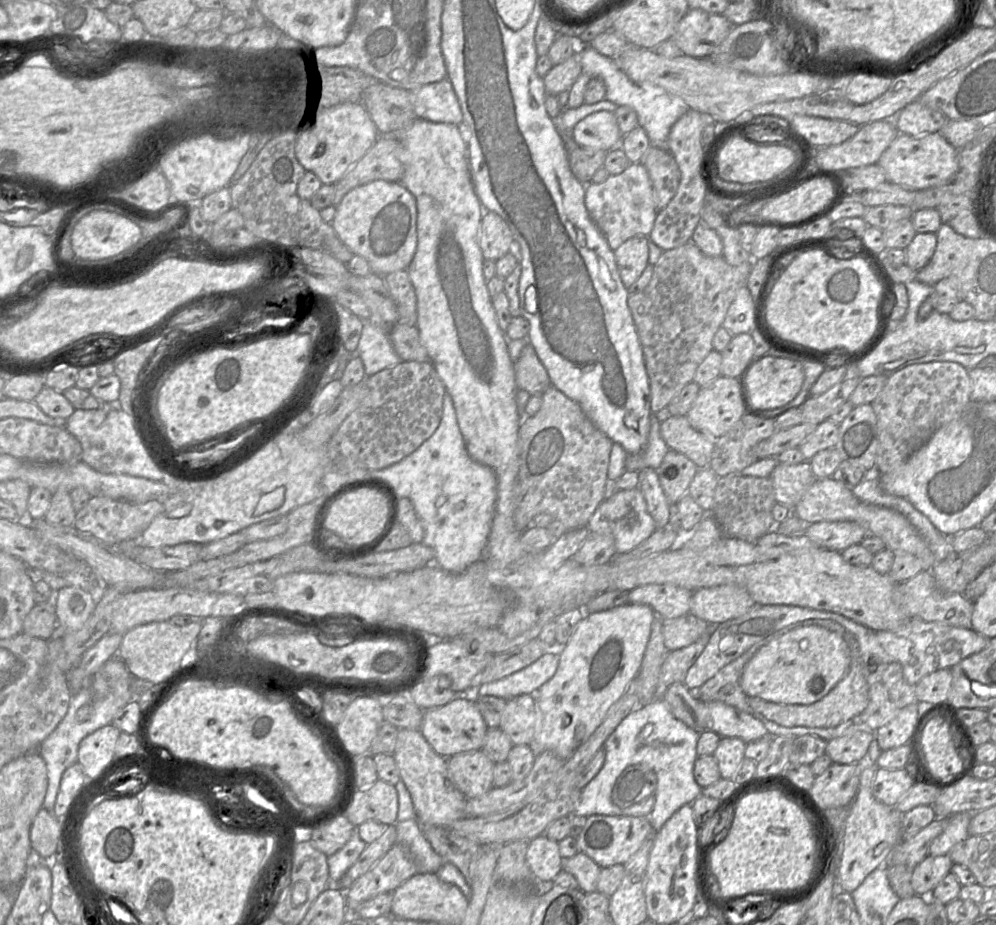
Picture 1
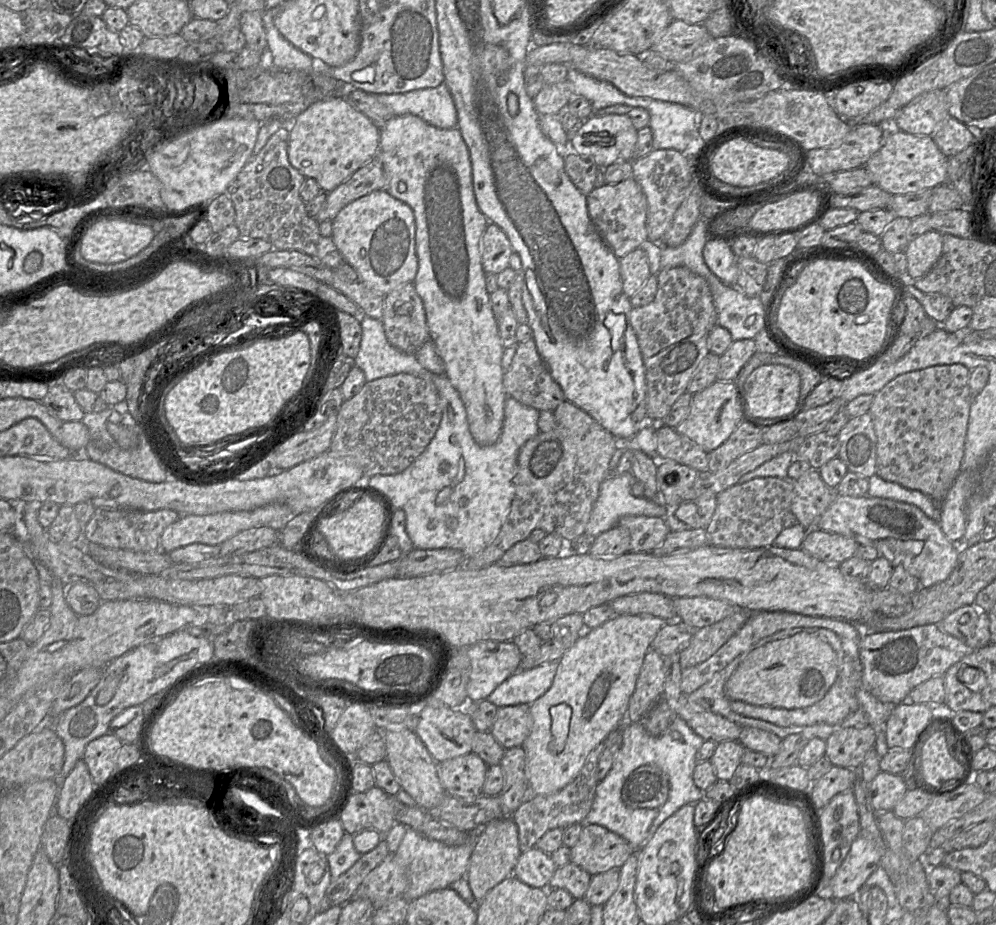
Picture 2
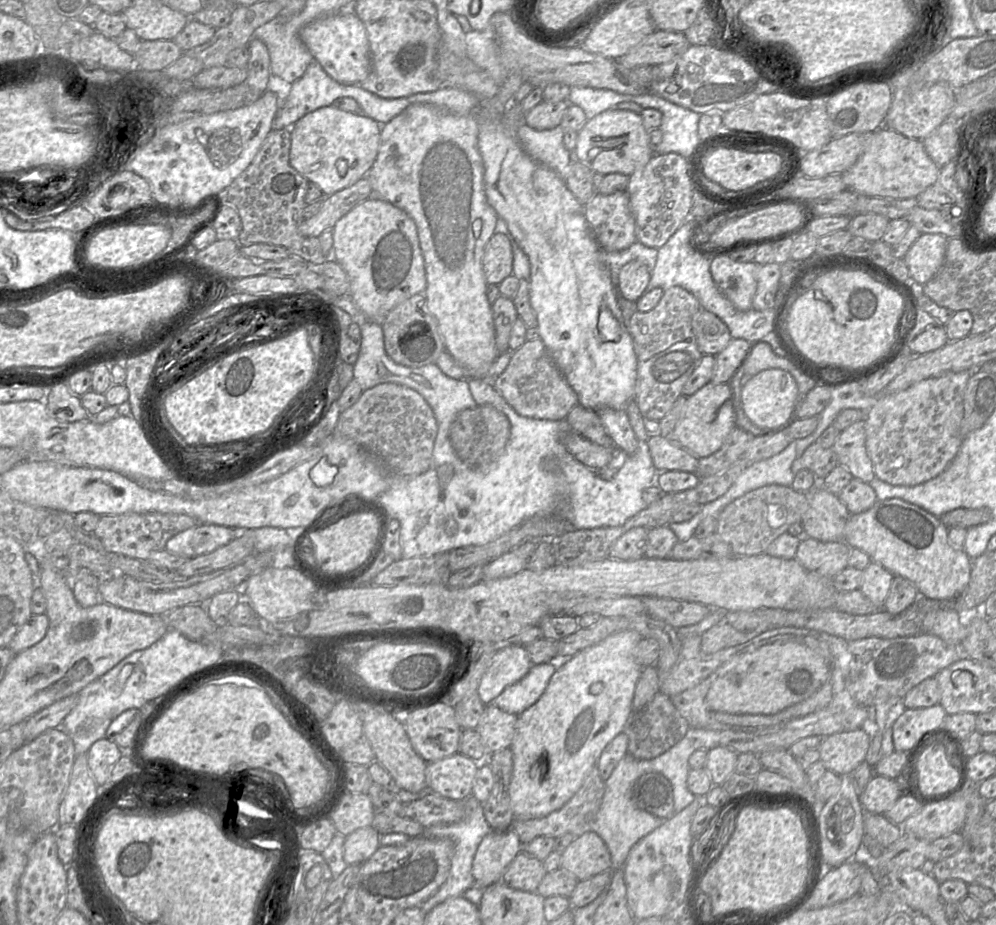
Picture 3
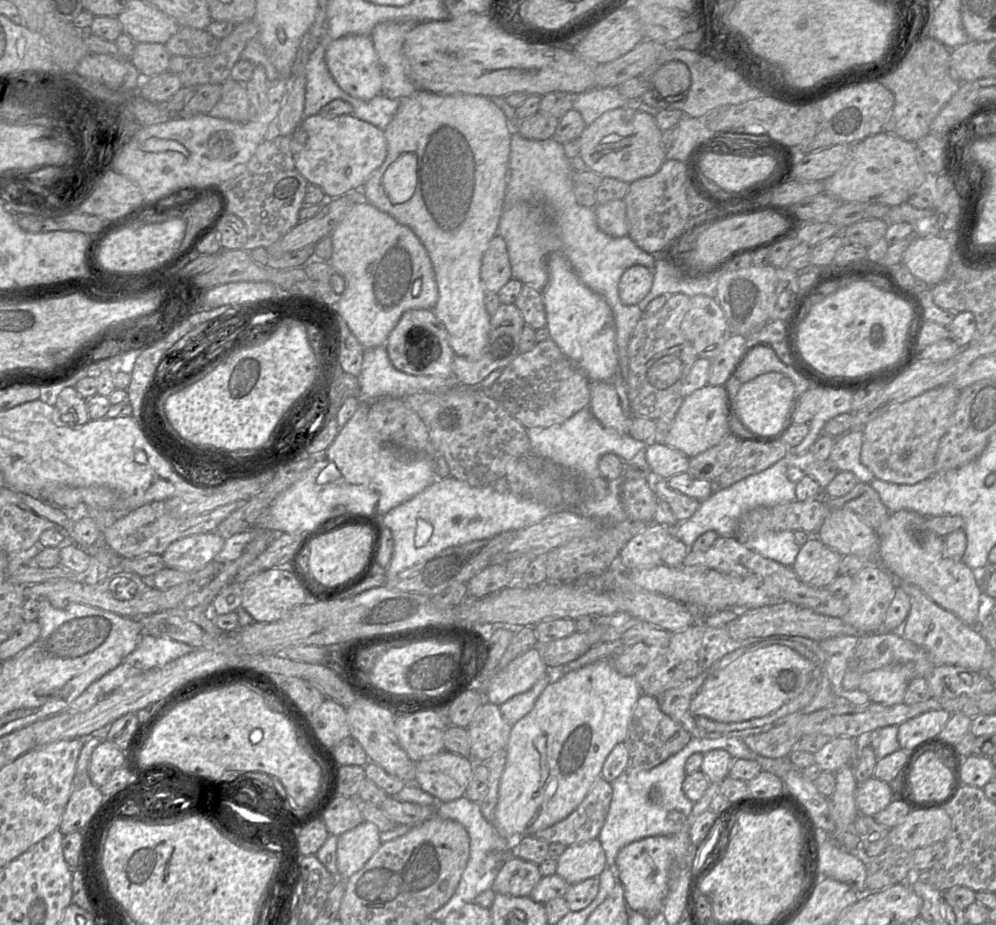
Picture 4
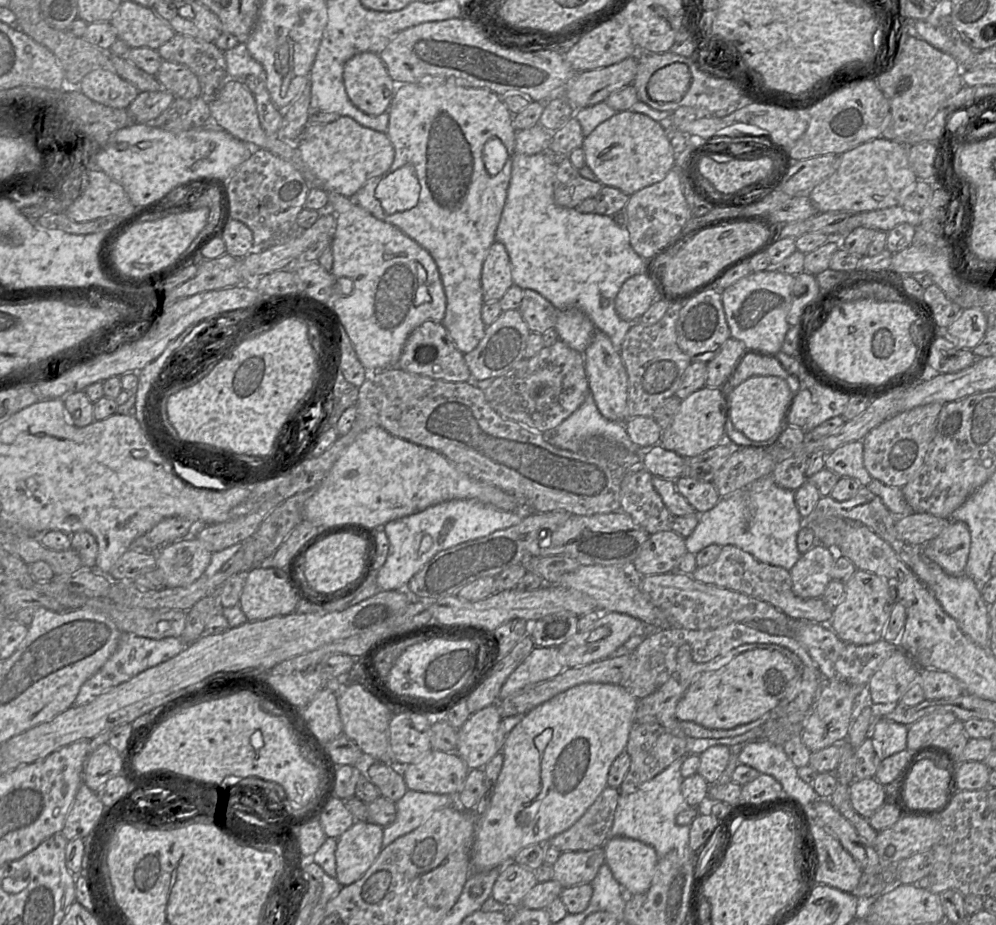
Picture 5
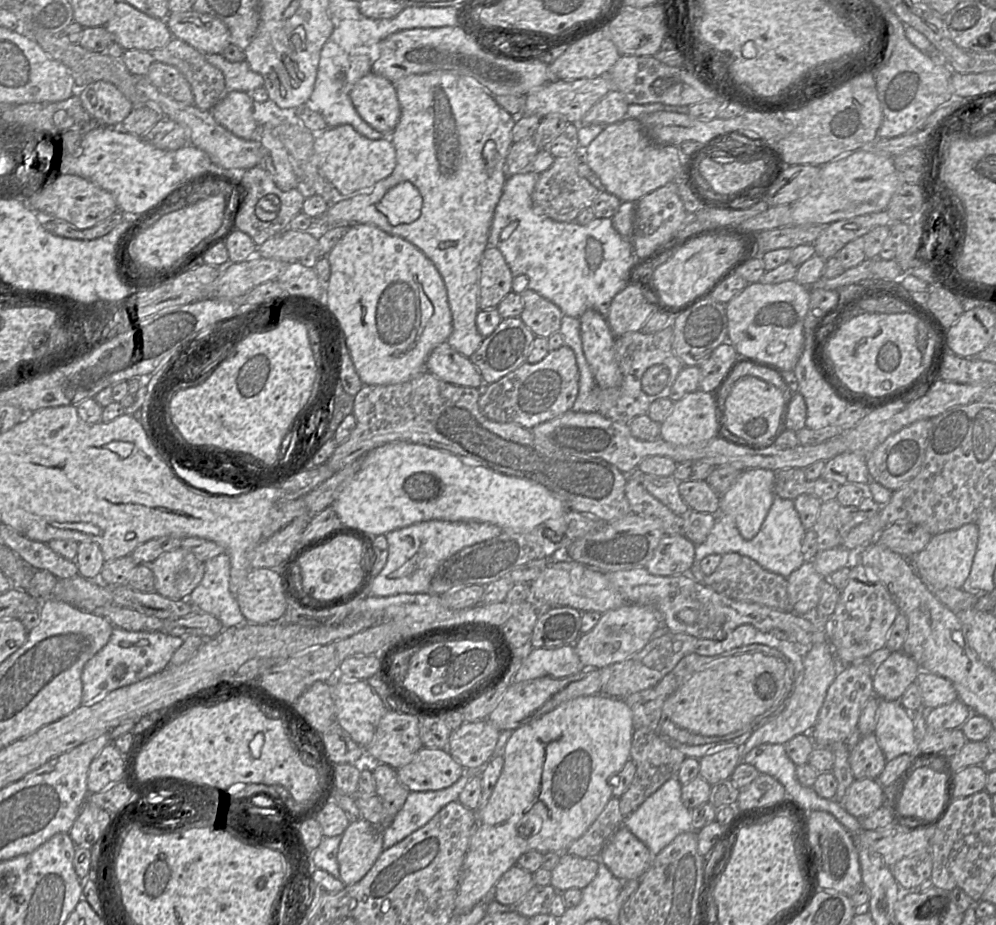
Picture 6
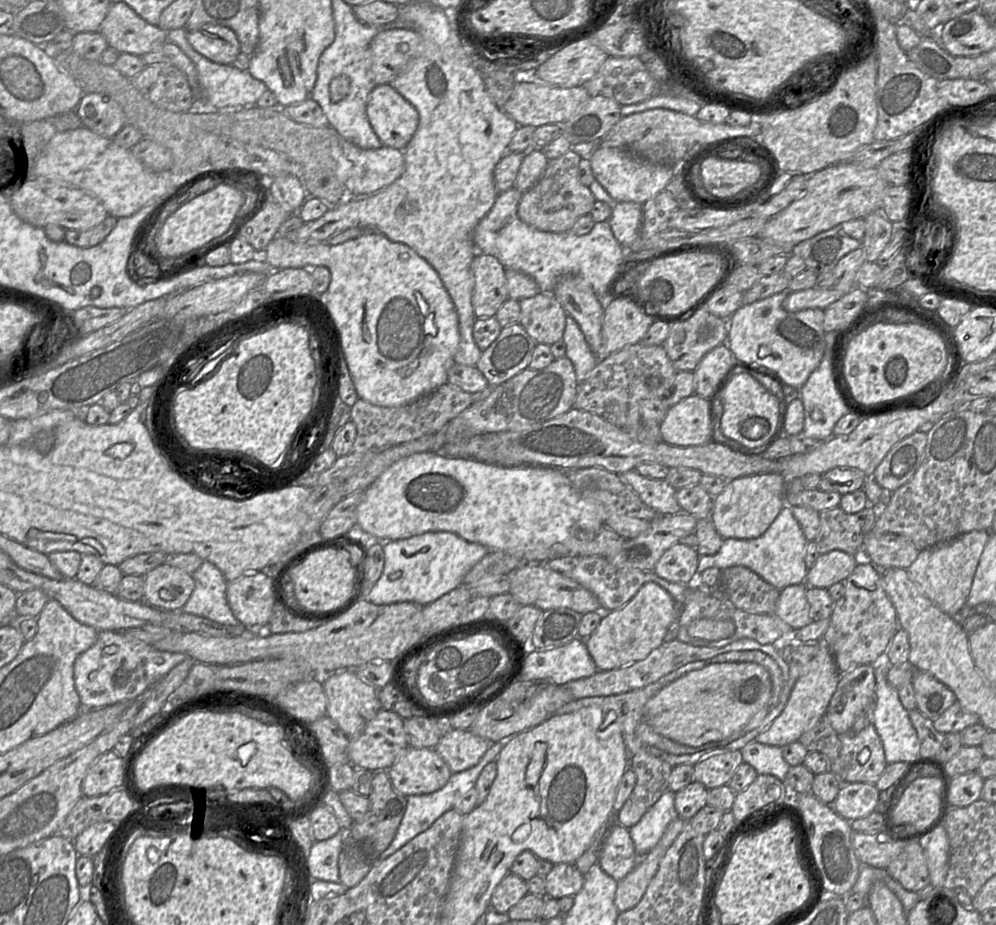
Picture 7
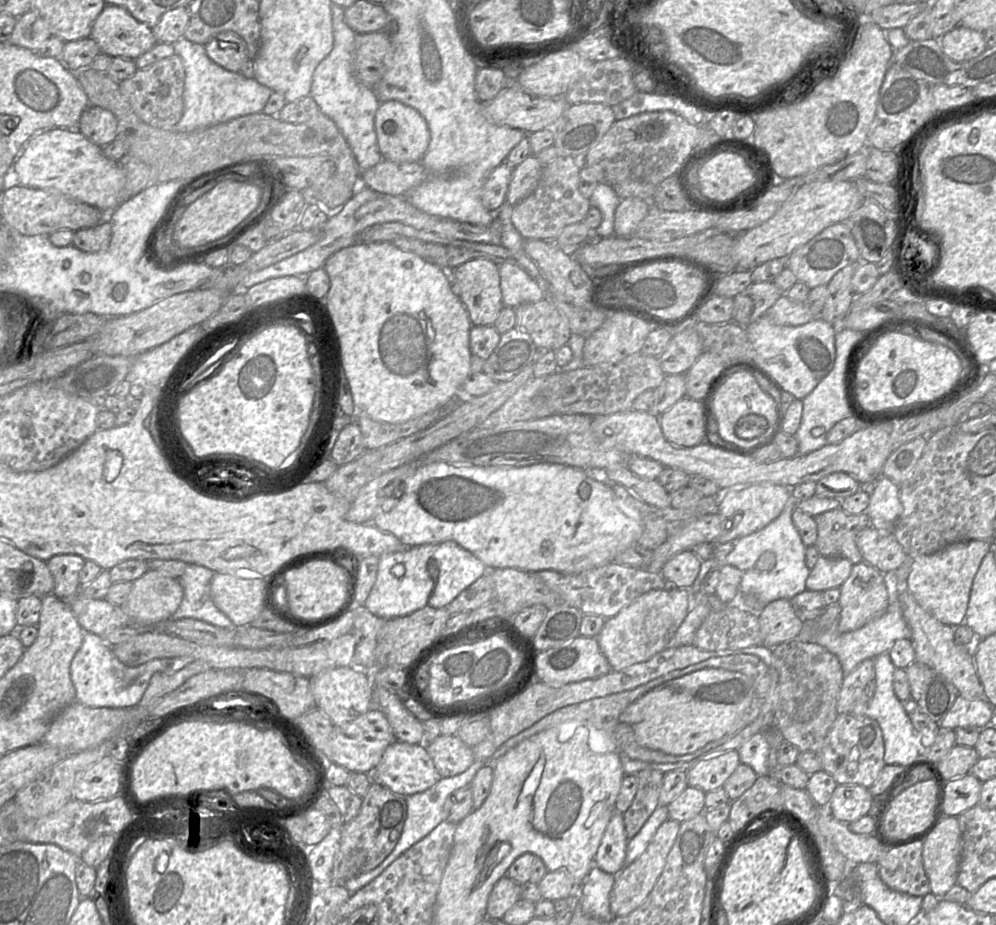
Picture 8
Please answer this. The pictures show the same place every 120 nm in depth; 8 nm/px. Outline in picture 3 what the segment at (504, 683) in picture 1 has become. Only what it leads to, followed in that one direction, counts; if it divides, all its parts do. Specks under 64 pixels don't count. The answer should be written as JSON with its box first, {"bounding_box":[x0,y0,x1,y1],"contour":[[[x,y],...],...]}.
{"bounding_box":[492,662,556,716],"contour":[[[551,662],[533,664],[521,680],[507,686],[492,704],[502,711],[519,716],[539,700],[556,669]]]}

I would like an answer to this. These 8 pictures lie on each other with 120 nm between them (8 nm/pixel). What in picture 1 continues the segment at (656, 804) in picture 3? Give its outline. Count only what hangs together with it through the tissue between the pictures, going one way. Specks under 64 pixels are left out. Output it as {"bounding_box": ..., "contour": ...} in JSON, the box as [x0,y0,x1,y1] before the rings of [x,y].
{"bounding_box":[610,766,657,808],"contour":[[[629,766],[617,778],[610,799],[616,806],[627,808],[654,795],[656,787],[657,776],[650,767]]]}

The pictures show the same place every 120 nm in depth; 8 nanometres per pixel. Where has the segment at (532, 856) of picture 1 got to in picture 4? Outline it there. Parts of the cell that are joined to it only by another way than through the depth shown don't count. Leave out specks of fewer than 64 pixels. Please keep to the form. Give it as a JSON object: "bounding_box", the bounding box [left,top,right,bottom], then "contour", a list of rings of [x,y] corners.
{"bounding_box":[491,857,541,897],"contour":[[[509,857],[499,870],[491,889],[496,894],[530,897],[541,879],[539,865]]]}

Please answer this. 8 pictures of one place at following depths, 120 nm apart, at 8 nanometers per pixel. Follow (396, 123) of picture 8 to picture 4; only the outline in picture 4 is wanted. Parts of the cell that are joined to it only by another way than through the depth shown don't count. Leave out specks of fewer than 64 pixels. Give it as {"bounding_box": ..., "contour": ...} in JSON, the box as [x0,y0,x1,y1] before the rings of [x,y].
{"bounding_box":[325,35,382,100],"contour":[[[349,35],[331,41],[325,56],[332,77],[347,94],[362,100],[370,100],[381,94],[382,67],[369,35]]]}

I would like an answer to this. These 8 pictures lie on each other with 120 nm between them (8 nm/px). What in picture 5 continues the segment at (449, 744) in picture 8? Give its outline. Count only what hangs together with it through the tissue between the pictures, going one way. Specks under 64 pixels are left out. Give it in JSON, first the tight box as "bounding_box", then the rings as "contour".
{"bounding_box":[456,704,505,769],"contour":[[[496,704],[473,714],[458,729],[456,753],[470,769],[482,769],[497,753],[505,740],[502,718]]]}

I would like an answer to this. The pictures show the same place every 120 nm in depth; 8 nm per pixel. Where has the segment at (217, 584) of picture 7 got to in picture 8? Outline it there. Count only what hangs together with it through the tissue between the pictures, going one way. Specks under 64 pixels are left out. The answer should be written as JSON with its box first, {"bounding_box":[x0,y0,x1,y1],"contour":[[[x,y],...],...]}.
{"bounding_box":[171,565,236,629],"contour":[[[187,565],[183,575],[177,579],[183,588],[184,595],[171,620],[192,618],[224,629],[236,628],[211,599],[210,582],[214,573],[201,565]]]}

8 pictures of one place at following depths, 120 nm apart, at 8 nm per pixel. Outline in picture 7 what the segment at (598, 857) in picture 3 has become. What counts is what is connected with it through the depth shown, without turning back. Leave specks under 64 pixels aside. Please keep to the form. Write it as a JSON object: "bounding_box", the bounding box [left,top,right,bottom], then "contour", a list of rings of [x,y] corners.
{"bounding_box":[545,864,585,900],"contour":[[[575,864],[554,865],[545,877],[546,896],[557,900],[574,897],[581,891],[584,879],[585,876],[578,871]]]}

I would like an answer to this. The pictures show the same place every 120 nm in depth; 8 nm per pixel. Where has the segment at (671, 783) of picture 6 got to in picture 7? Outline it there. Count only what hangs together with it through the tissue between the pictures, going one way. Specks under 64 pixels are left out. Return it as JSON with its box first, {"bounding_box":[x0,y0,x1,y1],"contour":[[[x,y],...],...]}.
{"bounding_box":[629,789,678,857],"contour":[[[669,789],[629,828],[637,856],[644,857],[659,842],[667,826],[678,818],[674,807],[675,793]]]}

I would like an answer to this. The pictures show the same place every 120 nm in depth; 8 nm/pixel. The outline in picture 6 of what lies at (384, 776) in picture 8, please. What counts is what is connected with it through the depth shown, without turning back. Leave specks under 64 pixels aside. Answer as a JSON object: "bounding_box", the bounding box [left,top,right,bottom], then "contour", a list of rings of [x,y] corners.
{"bounding_box":[396,748,465,792],"contour":[[[421,748],[410,763],[396,770],[400,783],[409,792],[438,791],[450,787],[464,774],[465,769],[458,764],[446,749]]]}

